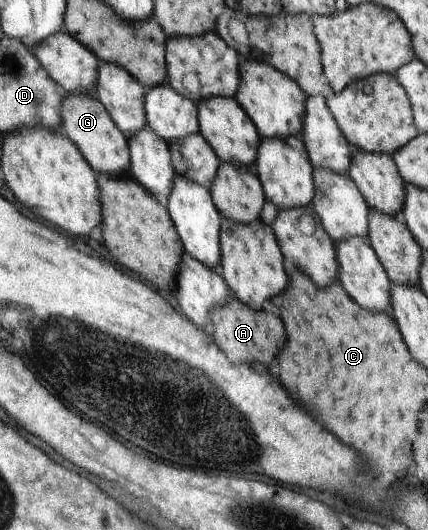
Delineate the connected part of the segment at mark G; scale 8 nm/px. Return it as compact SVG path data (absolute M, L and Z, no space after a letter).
M66 93L61 115L63 115L63 123L61 123L63 132L72 138L97 173L121 175L127 171L132 161L129 161L130 149L127 149L125 135L116 126L105 106L93 94Z

